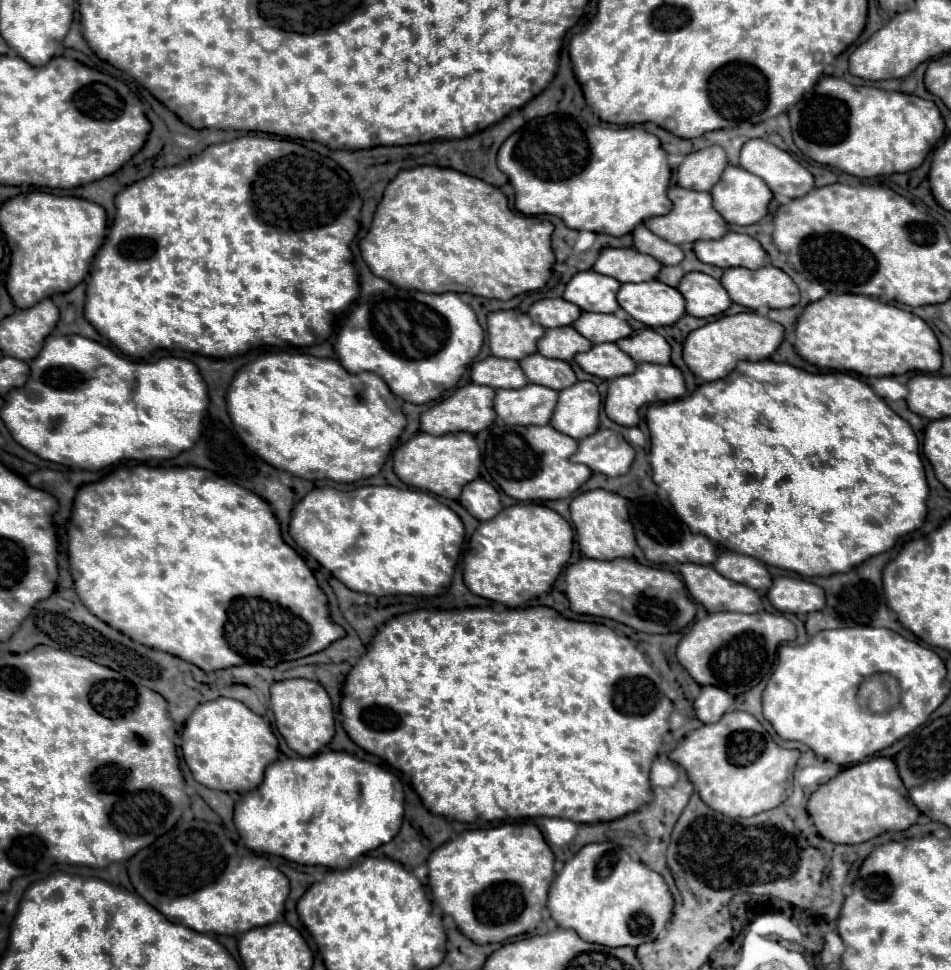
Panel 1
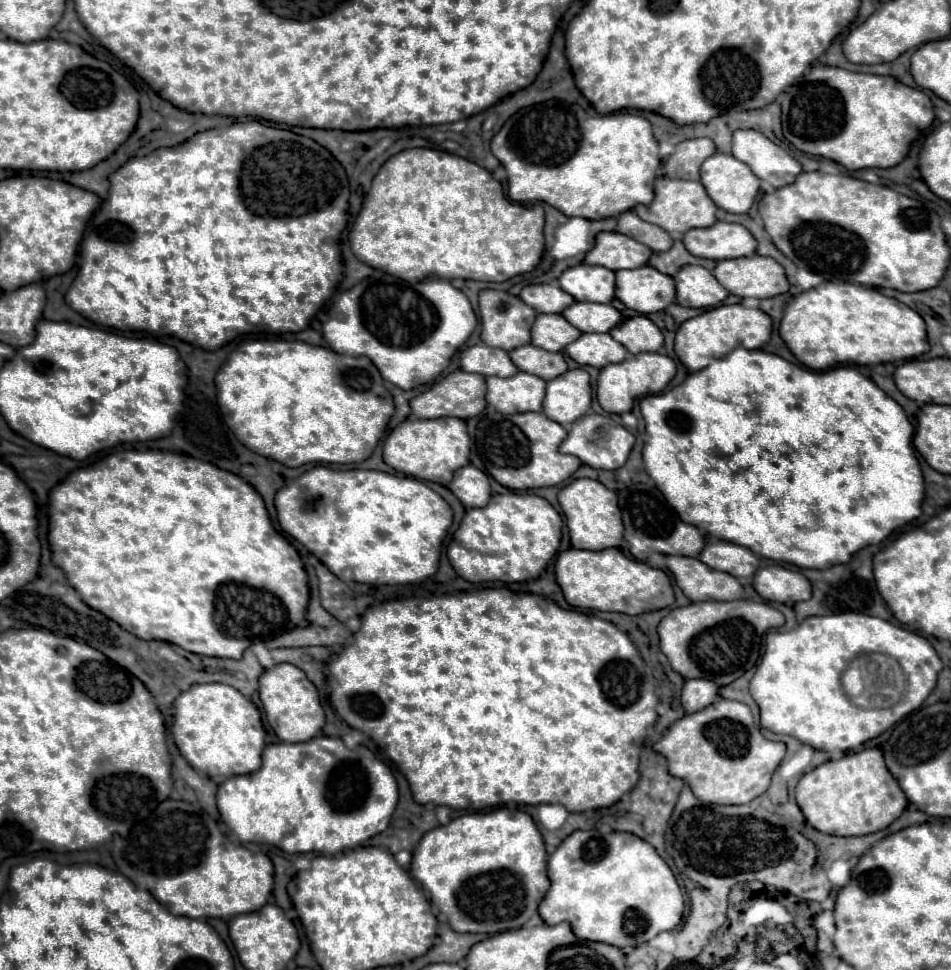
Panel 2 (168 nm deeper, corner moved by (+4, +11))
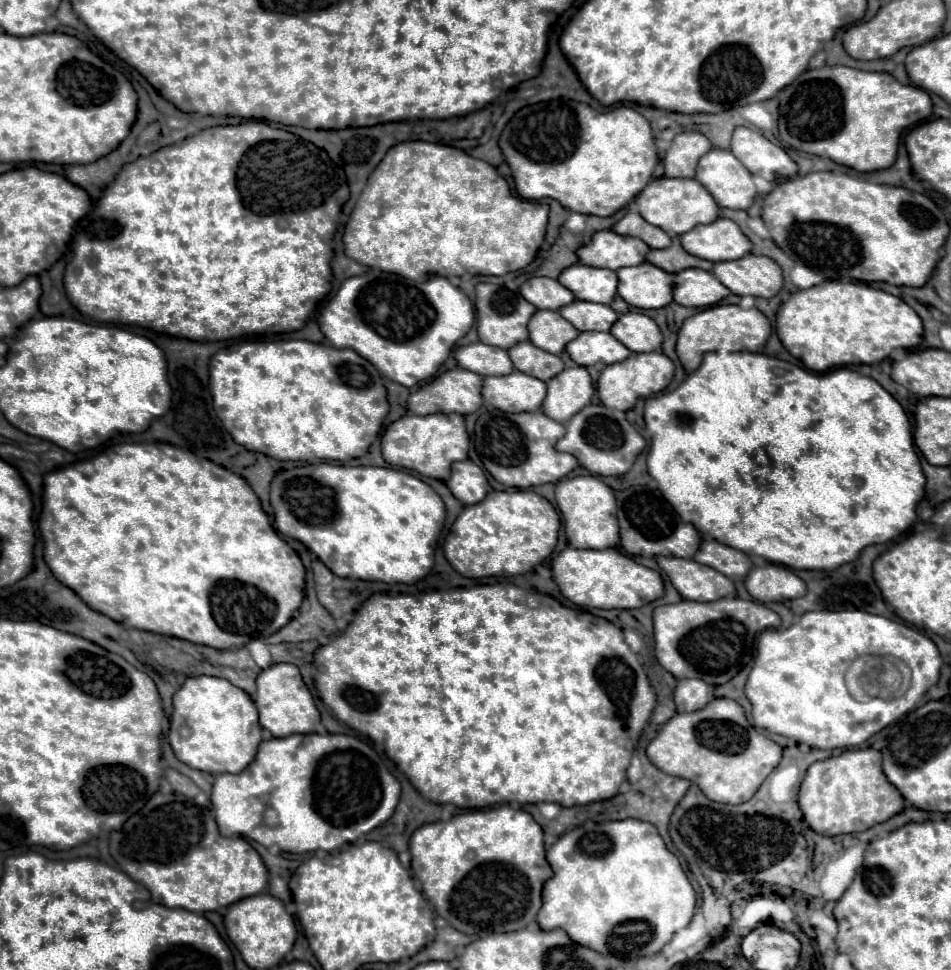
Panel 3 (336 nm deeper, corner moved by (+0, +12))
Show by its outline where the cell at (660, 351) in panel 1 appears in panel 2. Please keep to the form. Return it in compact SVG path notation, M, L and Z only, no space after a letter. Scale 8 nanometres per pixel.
M642 314L616 324L616 328L610 330L610 336L618 340L630 354L658 352L664 344L664 338L658 326Z

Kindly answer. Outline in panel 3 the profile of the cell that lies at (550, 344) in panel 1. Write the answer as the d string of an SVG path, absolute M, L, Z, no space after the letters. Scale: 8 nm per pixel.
M536 311L536 315L528 323L530 341L544 349L560 355L564 347L578 337L578 329L566 321L558 311Z

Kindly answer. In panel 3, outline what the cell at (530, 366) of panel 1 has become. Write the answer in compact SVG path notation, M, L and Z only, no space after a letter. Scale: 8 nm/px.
M530 341L510 347L508 355L518 371L532 375L536 379L542 379L542 381L548 381L548 379L556 377L560 371L564 371L564 363L558 355L546 353L546 351L538 349L536 345L532 345Z

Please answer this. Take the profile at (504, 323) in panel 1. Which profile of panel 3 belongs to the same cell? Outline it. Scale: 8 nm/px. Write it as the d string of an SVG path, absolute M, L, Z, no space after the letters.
M492 283L476 285L476 315L478 315L478 337L482 343L510 349L516 343L528 341L528 321L536 313L536 307L528 303L520 293L512 293L506 287Z

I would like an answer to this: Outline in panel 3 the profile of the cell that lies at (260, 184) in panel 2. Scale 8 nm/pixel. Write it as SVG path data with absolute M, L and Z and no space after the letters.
M248 121L228 127L204 129L182 143L174 143L154 151L148 157L138 157L126 163L116 179L106 187L98 205L76 225L72 239L72 259L66 265L64 287L72 305L92 317L94 321L122 323L122 325L142 325L158 333L172 337L192 339L192 341L224 341L244 336L282 334L302 329L316 309L332 289L332 237L336 233L336 223L342 205L348 201L346 173L336 165L328 153L298 135L274 129L262 121Z

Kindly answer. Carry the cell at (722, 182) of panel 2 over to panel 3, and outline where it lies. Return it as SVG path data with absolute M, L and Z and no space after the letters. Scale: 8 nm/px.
M712 149L696 169L696 179L712 193L720 207L750 209L756 197L752 173L726 149Z

